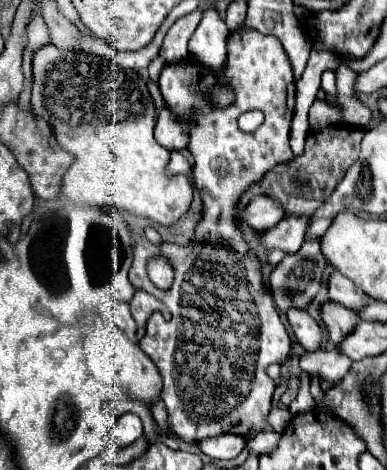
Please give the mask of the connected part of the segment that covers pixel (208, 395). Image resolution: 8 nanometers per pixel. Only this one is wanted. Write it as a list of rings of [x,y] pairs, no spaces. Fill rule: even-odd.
[[[241,28],[227,36],[227,60],[221,70],[209,70],[201,66],[179,66],[167,64],[159,76],[159,90],[167,104],[167,108],[175,114],[175,118],[187,128],[189,134],[189,152],[195,158],[193,176],[195,184],[201,190],[203,198],[203,220],[197,224],[195,242],[189,246],[179,246],[171,242],[153,244],[149,240],[141,240],[133,250],[133,266],[129,270],[129,280],[135,288],[143,288],[153,294],[163,306],[171,312],[167,320],[159,310],[153,312],[147,320],[147,332],[139,342],[139,348],[149,354],[149,358],[159,368],[163,378],[161,398],[167,406],[169,430],[183,440],[185,444],[199,444],[205,438],[221,436],[221,434],[249,434],[249,432],[265,432],[267,416],[271,408],[271,396],[277,384],[269,378],[267,368],[271,364],[285,364],[291,356],[291,340],[289,334],[279,320],[279,314],[273,306],[269,292],[265,290],[265,282],[261,276],[259,260],[255,252],[243,242],[237,226],[235,226],[235,204],[241,194],[263,178],[267,170],[275,164],[287,162],[293,158],[289,146],[289,130],[291,118],[295,110],[295,76],[289,66],[289,58],[281,46],[281,42],[273,36],[257,34],[253,28]],[[199,84],[223,86],[233,92],[233,102],[229,106],[221,106],[209,98],[209,92],[203,92]],[[247,110],[261,110],[265,114],[263,124],[257,132],[241,132],[237,128],[239,114]],[[163,254],[175,266],[175,282],[169,292],[159,290],[147,278],[145,264],[151,256]]]

